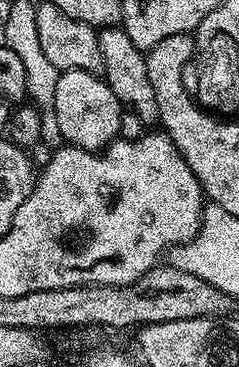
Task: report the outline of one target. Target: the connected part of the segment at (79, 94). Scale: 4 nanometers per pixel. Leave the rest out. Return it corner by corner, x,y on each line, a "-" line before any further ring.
85,70
63,71
54,90
53,110
57,114
62,139
67,145
100,152
111,142
117,141
122,107
100,74

